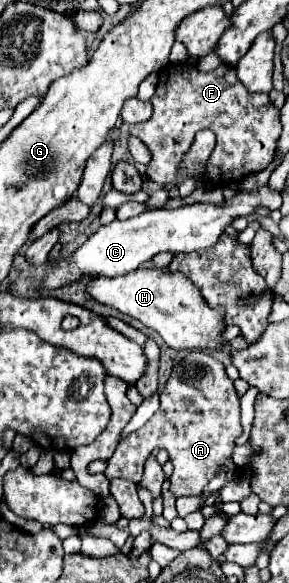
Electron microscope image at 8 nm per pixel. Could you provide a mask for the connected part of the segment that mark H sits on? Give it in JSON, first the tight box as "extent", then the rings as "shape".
{"extent":[85,268,227,350],"shape":[[[137,268],[125,276],[91,276],[85,292],[97,302],[119,310],[143,326],[161,334],[165,344],[175,350],[195,350],[209,348],[221,350],[227,346],[223,338],[225,332],[225,310],[209,308],[201,290],[181,272],[161,270],[161,268]]]}

